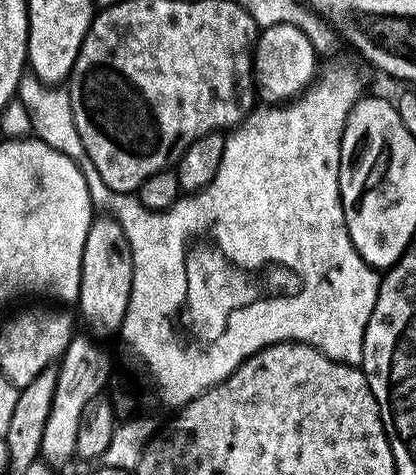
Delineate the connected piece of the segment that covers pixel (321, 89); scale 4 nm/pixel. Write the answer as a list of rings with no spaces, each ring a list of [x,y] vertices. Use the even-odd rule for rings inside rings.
[[[329,68],[320,73],[313,83],[297,97],[284,104],[272,106],[257,106],[249,113],[249,117],[226,135],[223,146],[223,162],[219,162],[219,171],[215,178],[203,190],[182,195],[165,212],[152,212],[139,202],[135,194],[128,192],[113,192],[99,178],[99,170],[95,170],[95,162],[87,158],[87,150],[83,150],[83,142],[79,138],[79,130],[75,130],[75,114],[71,114],[71,102],[68,91],[64,87],[44,84],[38,76],[32,74],[22,75],[21,85],[17,88],[17,96],[27,106],[27,114],[31,116],[32,135],[42,140],[47,146],[67,154],[79,166],[83,178],[87,182],[87,190],[93,199],[93,207],[104,210],[108,215],[117,220],[127,234],[127,242],[131,246],[133,259],[133,281],[131,282],[131,298],[127,306],[127,314],[121,323],[120,339],[125,339],[129,352],[145,367],[147,375],[153,379],[157,387],[157,396],[172,410],[194,400],[209,388],[214,388],[219,382],[227,379],[232,372],[241,365],[249,356],[254,356],[261,348],[282,342],[296,342],[310,344],[318,348],[323,355],[338,360],[341,364],[360,365],[361,351],[363,350],[363,334],[367,330],[367,322],[371,318],[371,310],[375,310],[375,298],[379,294],[382,277],[378,269],[372,268],[363,262],[361,255],[349,237],[349,231],[343,218],[343,206],[339,194],[339,166],[341,165],[341,139],[347,122],[347,114],[351,114],[353,104],[363,95],[361,80],[349,68]]]

